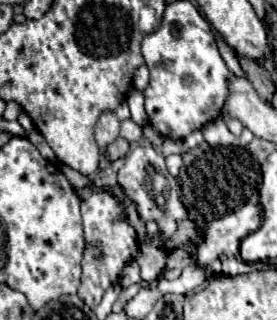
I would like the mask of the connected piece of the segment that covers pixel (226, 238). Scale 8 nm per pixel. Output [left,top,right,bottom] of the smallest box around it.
[196,204,260,266]

